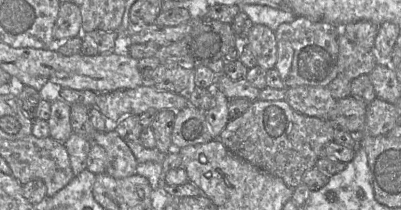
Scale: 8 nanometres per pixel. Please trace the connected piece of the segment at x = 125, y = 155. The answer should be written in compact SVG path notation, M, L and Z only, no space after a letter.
M102 131L95 134L93 143L104 148L107 154L105 173L121 179L136 173L138 161L126 142L115 131Z

